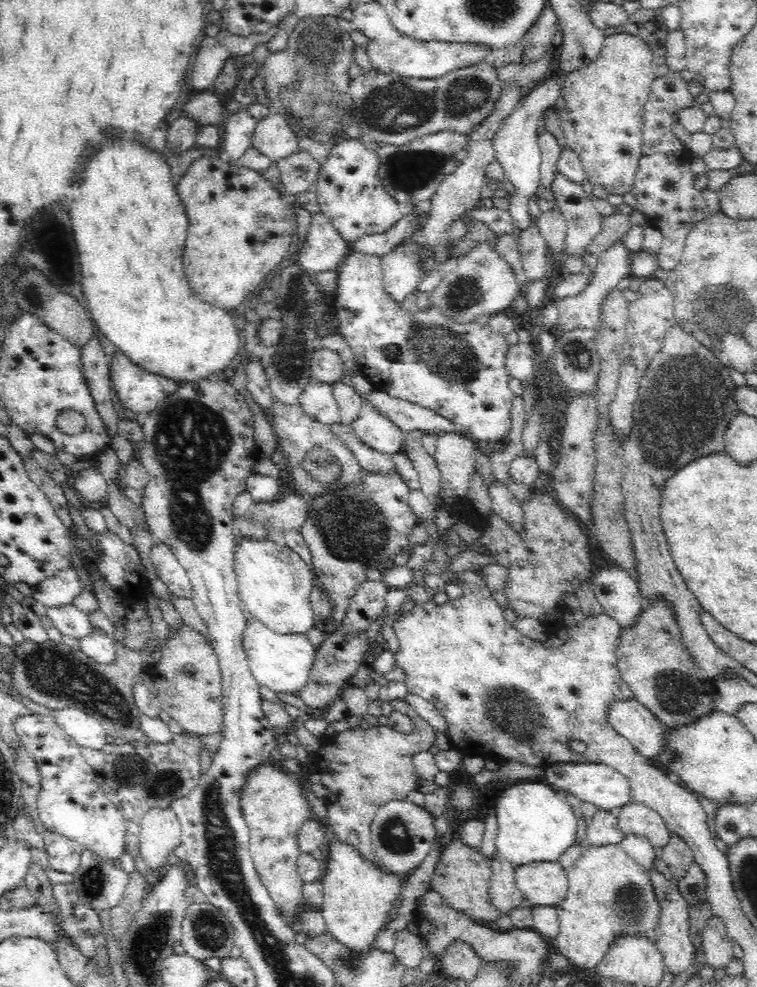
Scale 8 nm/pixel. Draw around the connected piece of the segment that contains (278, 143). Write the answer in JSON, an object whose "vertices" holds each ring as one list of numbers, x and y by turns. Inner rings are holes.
{"vertices":[[271,111,265,118,257,121,251,146,272,161,277,161,296,152,296,136,285,118]]}

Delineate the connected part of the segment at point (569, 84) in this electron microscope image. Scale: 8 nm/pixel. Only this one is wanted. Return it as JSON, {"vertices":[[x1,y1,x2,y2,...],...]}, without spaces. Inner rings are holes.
{"vertices":[[630,33,608,35,596,59,590,60,583,68,567,74,563,82,565,109,558,112,560,126,567,142,568,150,576,153,584,167,586,180,590,184,602,184,608,194,626,194,634,188,639,160,642,156,644,137,645,104,652,83,653,51,637,36]]}

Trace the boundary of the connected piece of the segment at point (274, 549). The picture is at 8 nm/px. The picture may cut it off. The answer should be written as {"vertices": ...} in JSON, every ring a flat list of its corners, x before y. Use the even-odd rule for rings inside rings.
{"vertices":[[242,540,237,546,234,568,243,608,248,608,254,614,254,618,278,635,305,635,310,628,321,625,321,620,316,615,310,601,311,590,317,585,315,573,308,569,298,553,286,545,257,544,248,540,246,542]]}

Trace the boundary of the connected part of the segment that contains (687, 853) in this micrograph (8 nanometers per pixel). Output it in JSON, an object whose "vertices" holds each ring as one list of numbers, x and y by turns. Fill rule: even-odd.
{"vertices":[[669,830,669,840,659,848,659,855,666,863,675,880,679,880,686,873,686,869,692,862,693,852,681,835]]}

